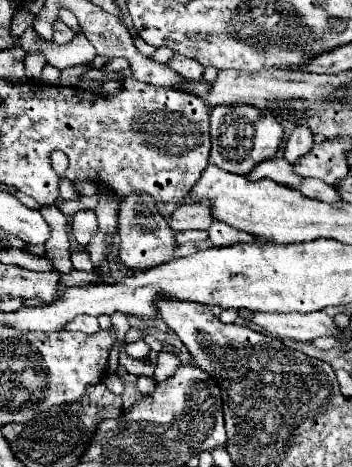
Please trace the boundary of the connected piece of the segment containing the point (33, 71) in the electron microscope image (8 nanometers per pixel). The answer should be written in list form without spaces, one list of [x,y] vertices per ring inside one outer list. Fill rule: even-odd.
[[[26,55],[26,77],[28,79],[40,79],[40,71],[44,67],[44,57],[42,55]]]

